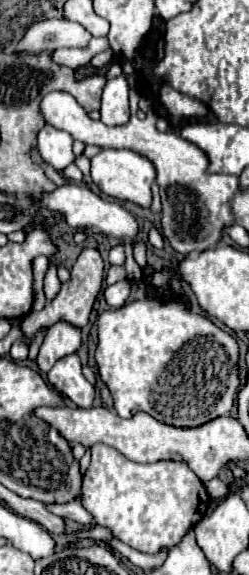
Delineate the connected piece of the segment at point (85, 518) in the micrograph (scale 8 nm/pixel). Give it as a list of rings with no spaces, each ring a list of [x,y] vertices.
[[[71,500],[69,504],[45,504],[45,508],[49,508],[49,512],[53,512],[55,516],[61,516],[63,520],[75,520],[83,526],[91,526],[91,516],[87,514],[87,510],[81,506],[81,500]]]

